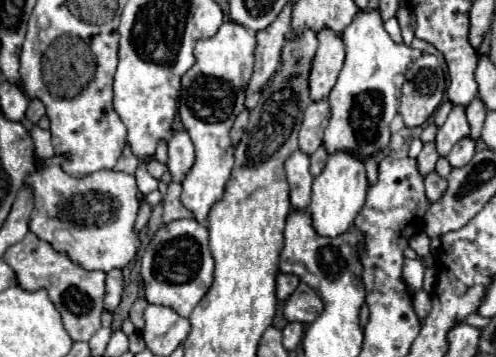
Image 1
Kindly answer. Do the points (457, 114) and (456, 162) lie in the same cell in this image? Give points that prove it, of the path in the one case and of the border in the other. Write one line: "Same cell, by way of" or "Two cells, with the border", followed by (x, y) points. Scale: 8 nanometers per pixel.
Two cells, with the border (446, 157), (451, 153), (453, 146), (455, 146), (455, 144), (457, 144), (459, 140), (469, 137)

